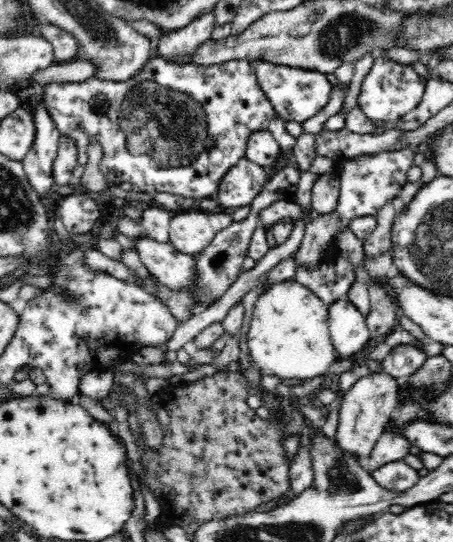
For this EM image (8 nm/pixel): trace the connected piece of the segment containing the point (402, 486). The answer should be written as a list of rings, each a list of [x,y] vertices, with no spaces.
[[[402,459],[388,462],[384,467],[374,470],[372,475],[385,490],[392,492],[408,491],[409,488],[416,486],[421,478],[417,470],[408,466]]]

